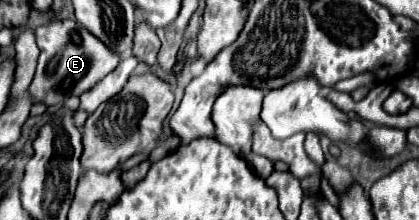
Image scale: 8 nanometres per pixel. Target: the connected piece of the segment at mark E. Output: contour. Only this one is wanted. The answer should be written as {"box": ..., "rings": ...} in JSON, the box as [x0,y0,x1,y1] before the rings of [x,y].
{"box":[29,19,121,105],"rings":[[[73,19],[51,21],[43,27],[37,27],[35,35],[41,55],[29,91],[33,101],[43,101],[45,105],[61,105],[65,97],[81,95],[83,91],[91,89],[91,85],[101,81],[107,73],[111,73],[121,61],[119,53],[115,53]]]}

